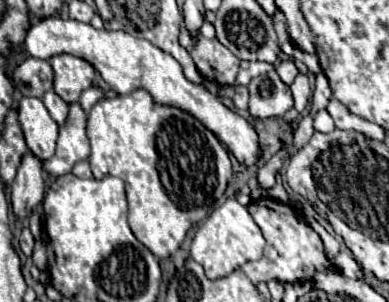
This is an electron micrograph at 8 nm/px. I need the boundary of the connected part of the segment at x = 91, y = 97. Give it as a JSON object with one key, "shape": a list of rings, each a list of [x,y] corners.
{"shape":[[[88,88],[88,90],[82,92],[78,104],[82,106],[82,110],[90,110],[90,108],[92,108],[100,98],[104,98],[104,96],[114,96],[114,92],[112,92],[112,90],[110,90],[110,92],[104,92],[104,90],[100,90],[100,88]]]}

